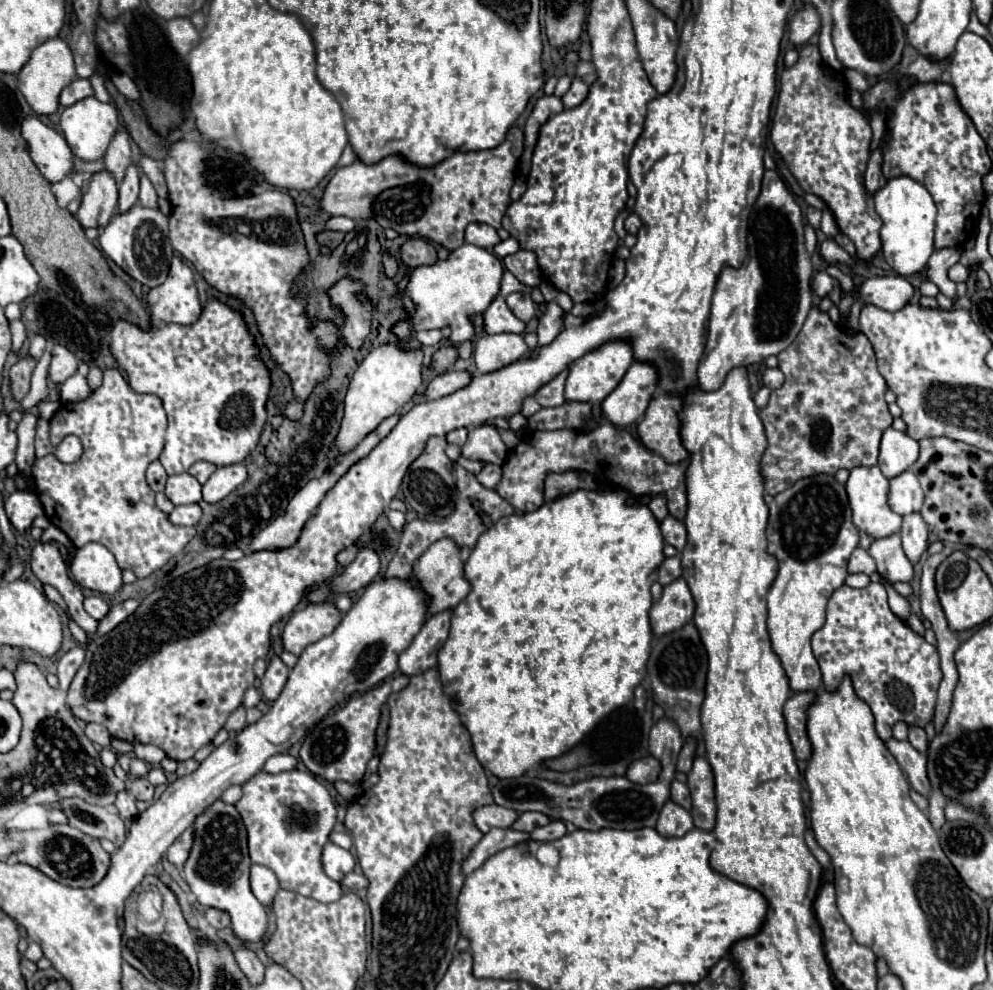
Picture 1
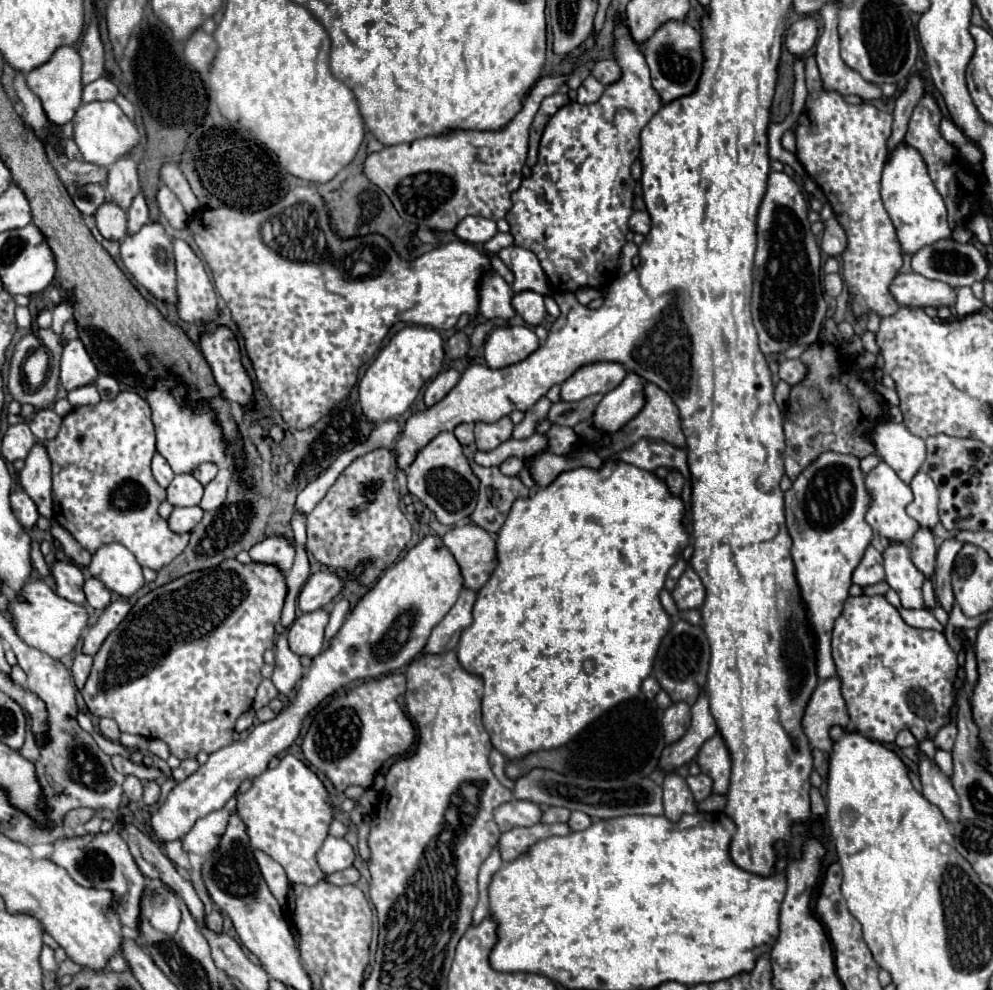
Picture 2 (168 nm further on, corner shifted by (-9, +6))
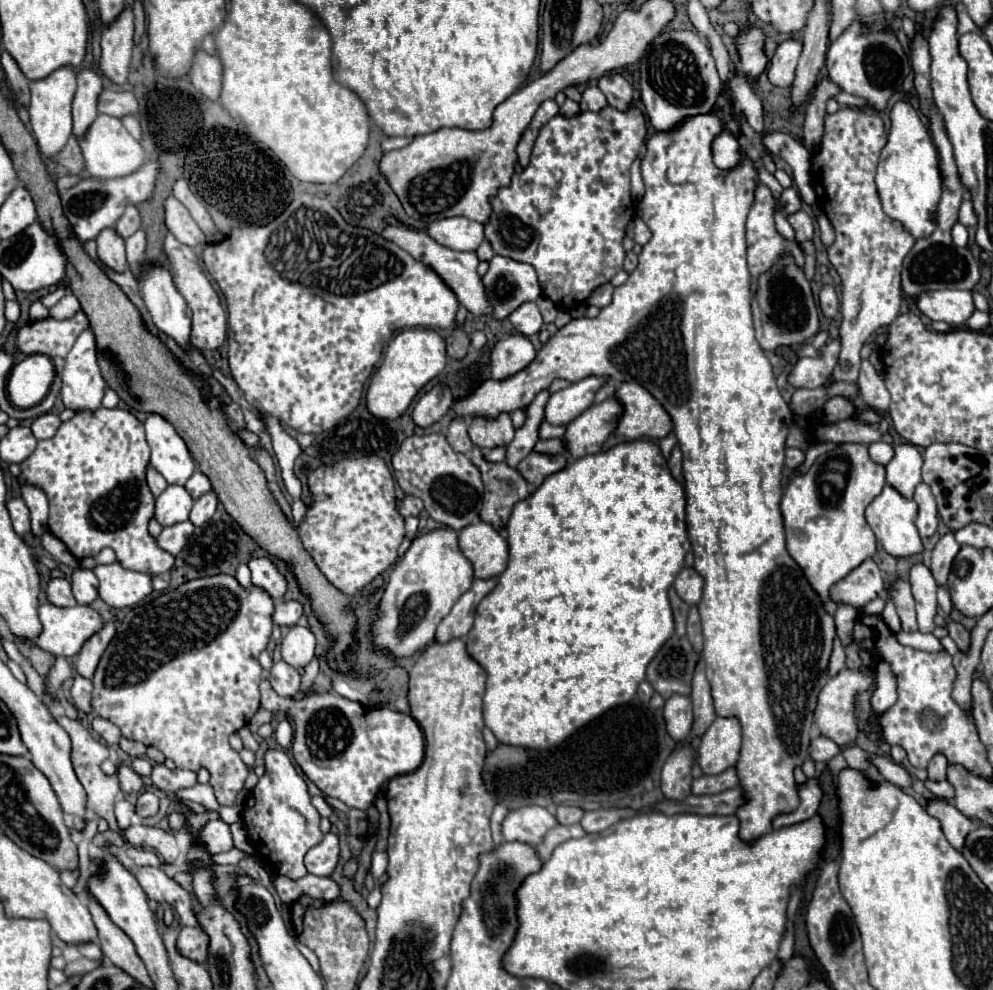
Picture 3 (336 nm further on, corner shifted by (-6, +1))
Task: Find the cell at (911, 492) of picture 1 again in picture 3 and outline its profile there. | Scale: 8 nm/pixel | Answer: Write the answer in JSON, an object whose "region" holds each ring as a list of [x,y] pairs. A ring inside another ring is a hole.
{"region":[[[919,484],[919,486],[915,488],[913,500],[915,500],[917,506],[919,506],[919,516],[917,516],[917,528],[919,528],[919,534],[921,534],[923,538],[933,536],[933,534],[937,532],[939,514],[937,514],[937,504],[935,504],[935,498],[933,498],[929,486]]]}

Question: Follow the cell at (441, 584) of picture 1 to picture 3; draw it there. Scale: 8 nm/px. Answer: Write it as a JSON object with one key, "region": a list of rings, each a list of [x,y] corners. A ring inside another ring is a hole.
{"region":[[[487,522],[465,526],[465,530],[459,532],[459,546],[473,562],[475,578],[493,578],[507,568],[509,544]]]}

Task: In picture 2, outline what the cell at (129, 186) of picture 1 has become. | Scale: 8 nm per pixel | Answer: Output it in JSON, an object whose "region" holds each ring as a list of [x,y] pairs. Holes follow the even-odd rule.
{"region":[[[138,193],[132,201],[132,205],[128,207],[128,233],[136,233],[136,229],[140,229],[140,225],[150,221],[150,213],[148,213],[148,203],[144,193]]]}

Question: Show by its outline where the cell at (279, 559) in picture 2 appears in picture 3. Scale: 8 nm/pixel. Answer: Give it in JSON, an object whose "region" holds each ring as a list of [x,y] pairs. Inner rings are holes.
{"region":[[[253,558],[253,562],[249,562],[249,568],[251,568],[253,586],[265,590],[273,600],[283,598],[287,590],[287,582],[277,572],[275,564],[269,558]]]}

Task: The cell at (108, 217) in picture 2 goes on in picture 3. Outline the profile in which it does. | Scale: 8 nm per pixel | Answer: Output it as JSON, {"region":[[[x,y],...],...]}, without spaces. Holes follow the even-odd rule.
{"region":[[[103,230],[97,236],[97,254],[99,260],[115,270],[115,272],[125,272],[127,270],[127,260],[125,260],[125,242],[117,238],[115,230]]]}

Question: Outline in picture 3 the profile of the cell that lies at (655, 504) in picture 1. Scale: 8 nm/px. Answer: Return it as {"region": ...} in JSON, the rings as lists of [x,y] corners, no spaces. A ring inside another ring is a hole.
{"region":[[[675,446],[671,450],[671,456],[669,456],[669,468],[671,468],[671,474],[677,482],[683,482],[683,474],[681,474],[681,450],[679,446]]]}

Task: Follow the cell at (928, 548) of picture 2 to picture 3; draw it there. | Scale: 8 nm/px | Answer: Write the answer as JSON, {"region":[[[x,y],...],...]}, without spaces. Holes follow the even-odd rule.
{"region":[[[915,564],[909,572],[909,584],[913,590],[915,606],[917,606],[917,622],[919,632],[933,632],[935,630],[935,614],[937,614],[937,582],[931,570],[923,564]]]}

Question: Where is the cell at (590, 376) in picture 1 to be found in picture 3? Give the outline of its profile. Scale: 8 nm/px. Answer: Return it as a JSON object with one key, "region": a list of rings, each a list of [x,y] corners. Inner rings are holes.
{"region":[[[589,376],[583,378],[569,388],[553,392],[547,406],[545,406],[545,422],[553,426],[567,426],[573,418],[585,412],[595,398],[595,392],[603,386],[607,378]]]}

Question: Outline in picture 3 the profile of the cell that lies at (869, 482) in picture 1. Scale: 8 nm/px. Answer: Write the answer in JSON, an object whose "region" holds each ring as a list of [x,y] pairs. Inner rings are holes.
{"region":[[[887,484],[883,488],[883,492],[867,506],[865,518],[867,518],[867,524],[871,526],[871,530],[875,532],[877,542],[885,548],[887,554],[905,558],[905,556],[915,556],[915,554],[923,552],[923,542],[921,542],[921,536],[915,526],[917,504],[913,500],[907,500],[901,494],[897,494],[897,490],[893,490],[893,486]]]}

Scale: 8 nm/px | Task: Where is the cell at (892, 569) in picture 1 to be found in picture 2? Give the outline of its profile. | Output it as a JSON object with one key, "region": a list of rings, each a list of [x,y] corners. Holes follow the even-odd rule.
{"region":[[[890,543],[884,551],[884,569],[886,581],[900,595],[902,607],[922,609],[922,583],[924,575],[916,569],[910,557],[910,549],[904,543]]]}

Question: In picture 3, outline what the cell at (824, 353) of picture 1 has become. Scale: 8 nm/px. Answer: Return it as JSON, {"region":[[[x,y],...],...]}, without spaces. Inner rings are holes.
{"region":[[[787,448],[785,450],[785,464],[795,470],[797,466],[801,466],[805,462],[805,452],[799,450],[799,448]]]}

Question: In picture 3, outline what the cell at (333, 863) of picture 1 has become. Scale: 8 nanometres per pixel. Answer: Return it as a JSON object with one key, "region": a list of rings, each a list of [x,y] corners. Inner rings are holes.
{"region":[[[329,832],[325,838],[313,846],[305,856],[305,868],[315,876],[329,876],[339,862],[339,840],[337,834]]]}

